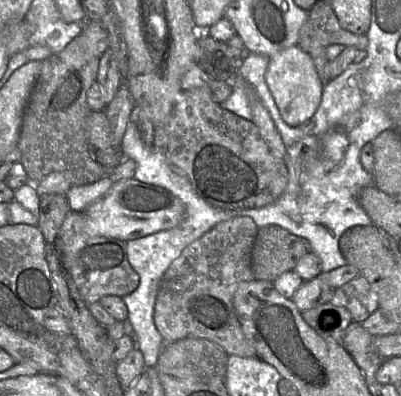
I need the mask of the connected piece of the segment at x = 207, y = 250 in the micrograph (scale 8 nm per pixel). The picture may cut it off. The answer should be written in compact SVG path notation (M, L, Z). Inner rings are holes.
M246 216L220 222L199 239L189 244L164 273L154 304L153 319L165 343L186 338L209 340L221 347L228 356L255 358L256 350L245 338L234 309L234 293L242 282L255 280L251 268L251 252L258 233L258 226Z

